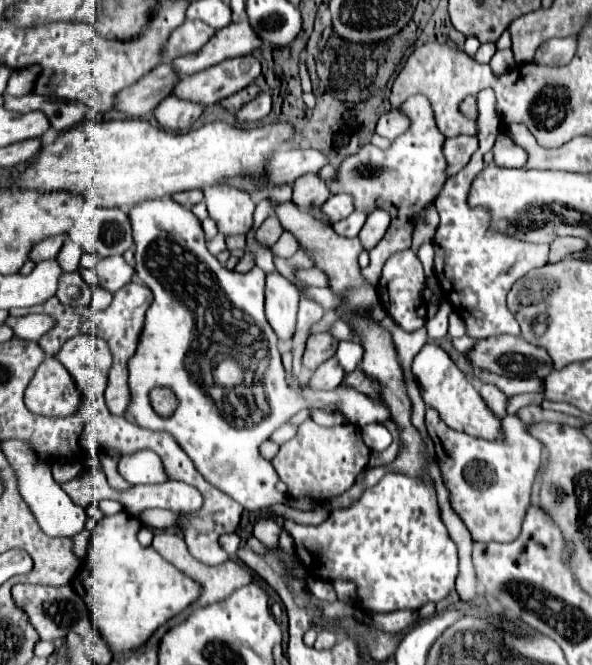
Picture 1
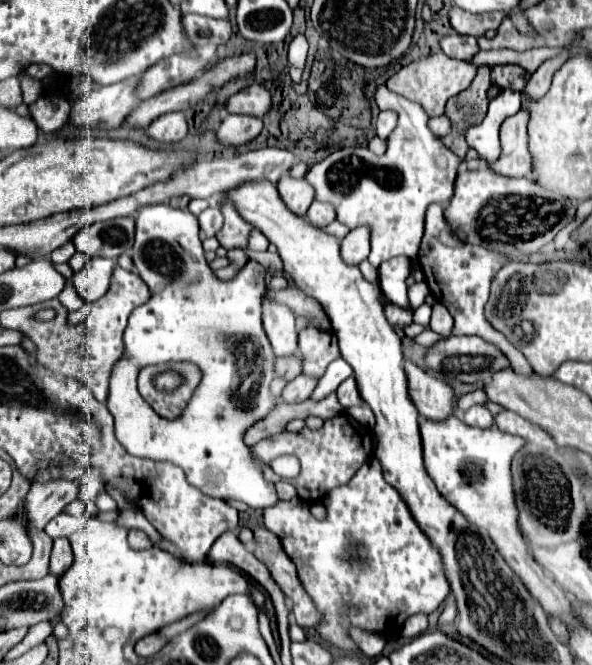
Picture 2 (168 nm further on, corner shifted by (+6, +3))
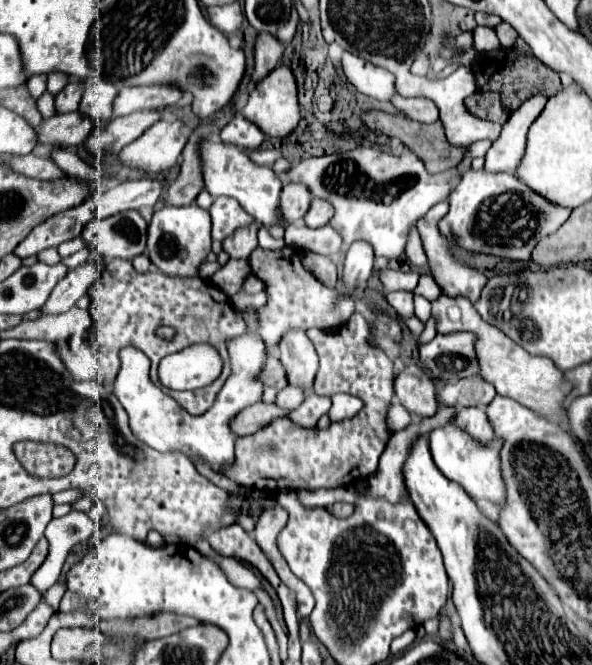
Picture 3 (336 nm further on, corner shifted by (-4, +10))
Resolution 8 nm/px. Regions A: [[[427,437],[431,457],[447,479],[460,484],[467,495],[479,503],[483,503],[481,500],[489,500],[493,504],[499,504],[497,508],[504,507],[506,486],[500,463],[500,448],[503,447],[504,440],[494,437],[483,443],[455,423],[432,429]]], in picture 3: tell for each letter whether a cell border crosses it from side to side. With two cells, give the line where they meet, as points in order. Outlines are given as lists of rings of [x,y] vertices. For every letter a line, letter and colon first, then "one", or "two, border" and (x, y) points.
A: one

